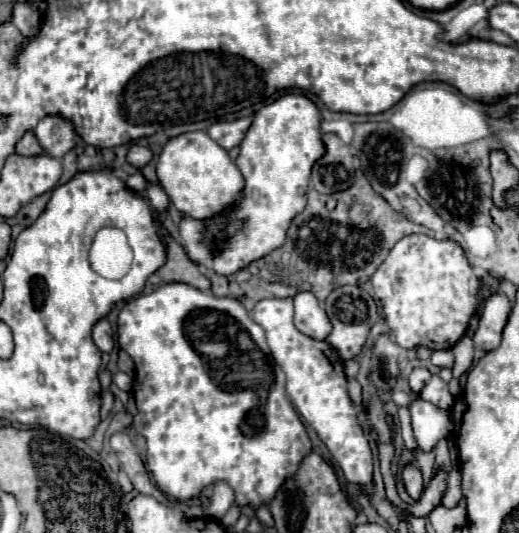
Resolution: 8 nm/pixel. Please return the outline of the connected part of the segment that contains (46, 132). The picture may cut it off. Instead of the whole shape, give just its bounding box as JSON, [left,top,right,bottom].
[35,115,75,157]

